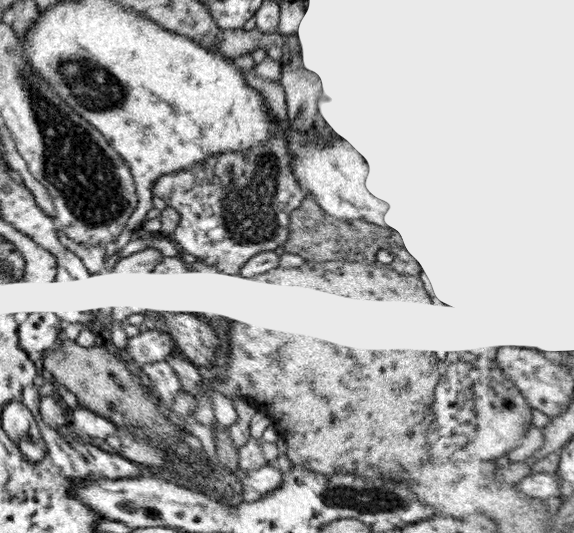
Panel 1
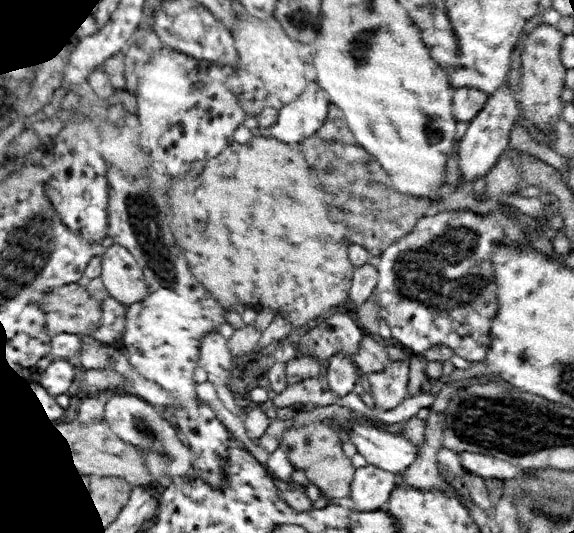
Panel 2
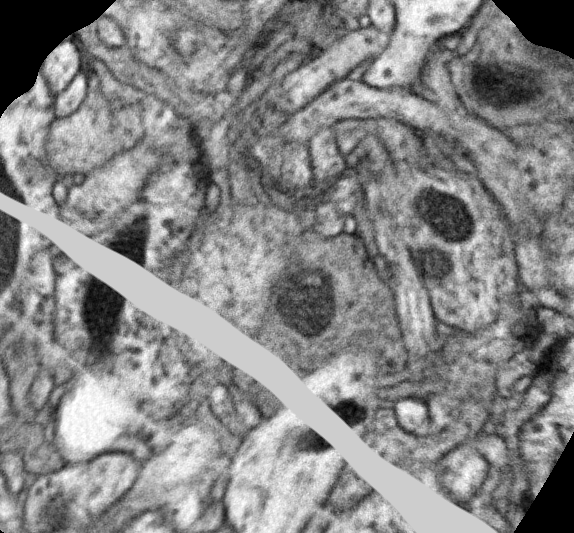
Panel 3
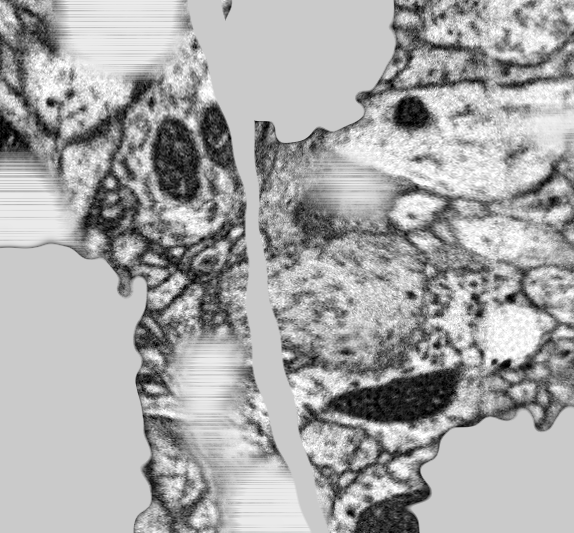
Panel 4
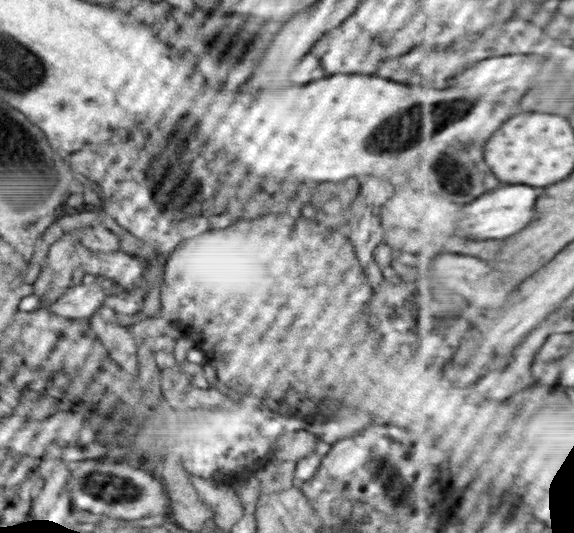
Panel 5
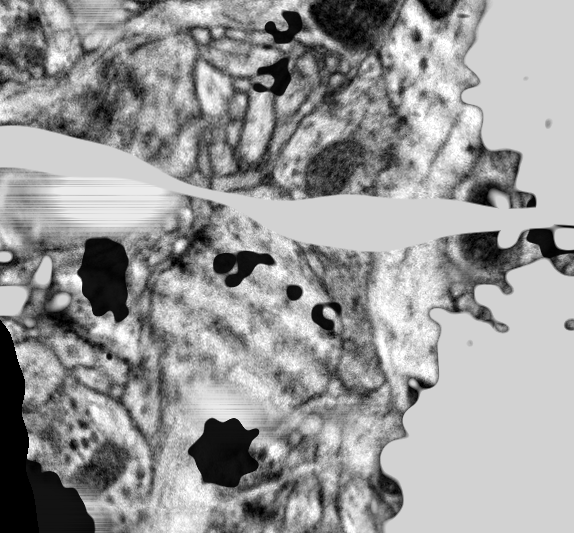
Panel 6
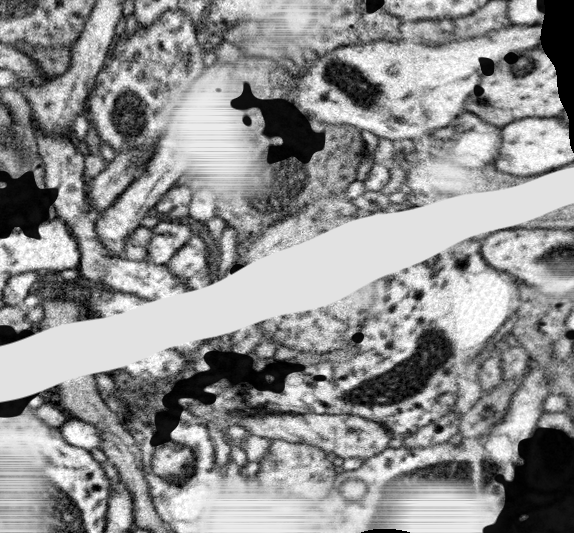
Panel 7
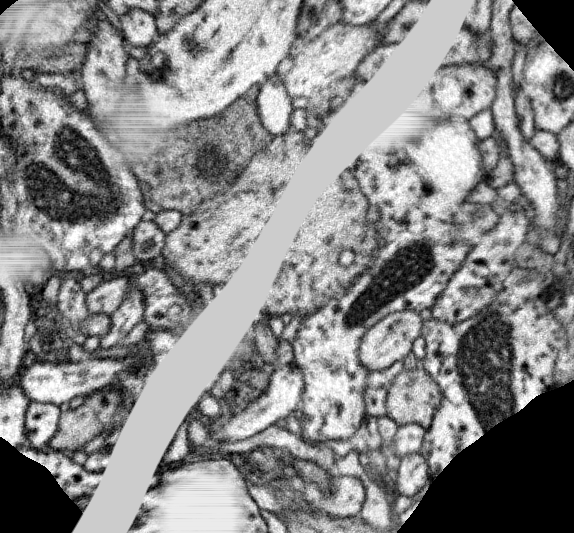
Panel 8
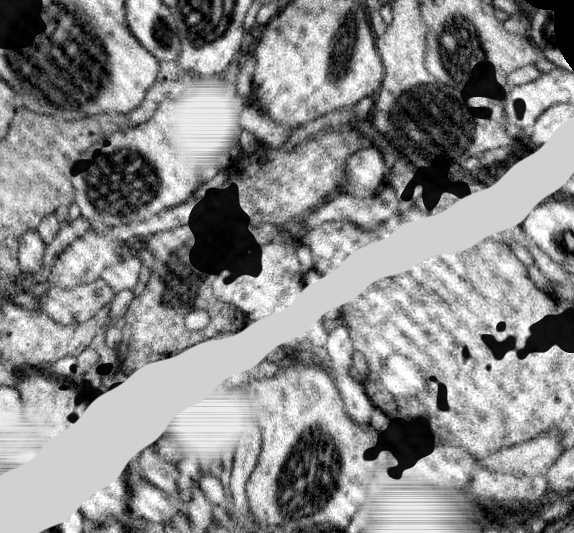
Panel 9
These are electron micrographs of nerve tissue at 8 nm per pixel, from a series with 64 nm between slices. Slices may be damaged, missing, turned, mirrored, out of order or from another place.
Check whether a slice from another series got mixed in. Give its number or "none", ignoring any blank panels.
9

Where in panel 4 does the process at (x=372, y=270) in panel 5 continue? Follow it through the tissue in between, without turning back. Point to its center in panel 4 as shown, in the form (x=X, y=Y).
(x=407, y=214)

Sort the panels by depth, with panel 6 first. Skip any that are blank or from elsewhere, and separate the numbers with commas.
6, 5, 1, 2, 8, 4, 3, 7

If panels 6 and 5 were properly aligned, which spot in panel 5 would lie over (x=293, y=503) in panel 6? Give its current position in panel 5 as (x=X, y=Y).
(x=451, y=282)

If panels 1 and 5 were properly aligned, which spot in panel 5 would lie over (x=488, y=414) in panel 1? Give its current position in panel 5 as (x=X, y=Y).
(x=431, y=323)

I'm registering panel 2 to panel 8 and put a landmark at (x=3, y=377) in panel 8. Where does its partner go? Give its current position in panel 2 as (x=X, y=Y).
(x=428, y=462)

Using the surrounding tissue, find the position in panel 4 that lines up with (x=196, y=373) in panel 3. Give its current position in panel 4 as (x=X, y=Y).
(x=425, y=268)

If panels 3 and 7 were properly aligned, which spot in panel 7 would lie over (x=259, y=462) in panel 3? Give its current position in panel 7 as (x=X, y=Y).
(x=400, y=114)

